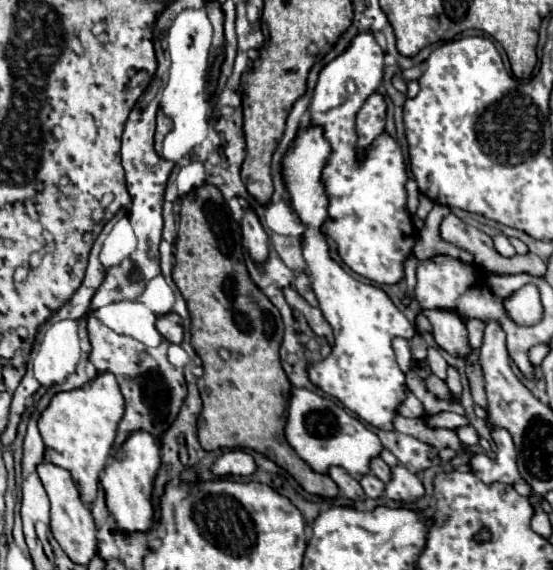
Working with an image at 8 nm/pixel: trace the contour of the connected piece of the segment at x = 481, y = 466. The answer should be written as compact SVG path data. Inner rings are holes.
M493 425L493 441L497 445L497 453L491 458L485 453L472 453L469 465L473 467L473 473L487 483L515 483L521 479L517 471L517 461L515 461L515 445L513 437L509 435L507 429Z

